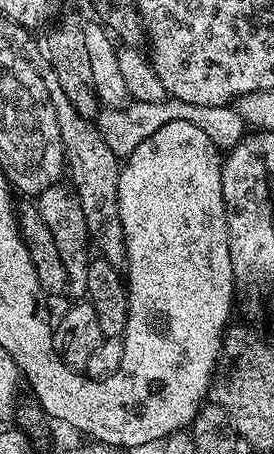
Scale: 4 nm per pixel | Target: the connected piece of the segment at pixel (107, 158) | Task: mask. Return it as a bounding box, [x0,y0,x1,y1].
[38,66,126,269]

